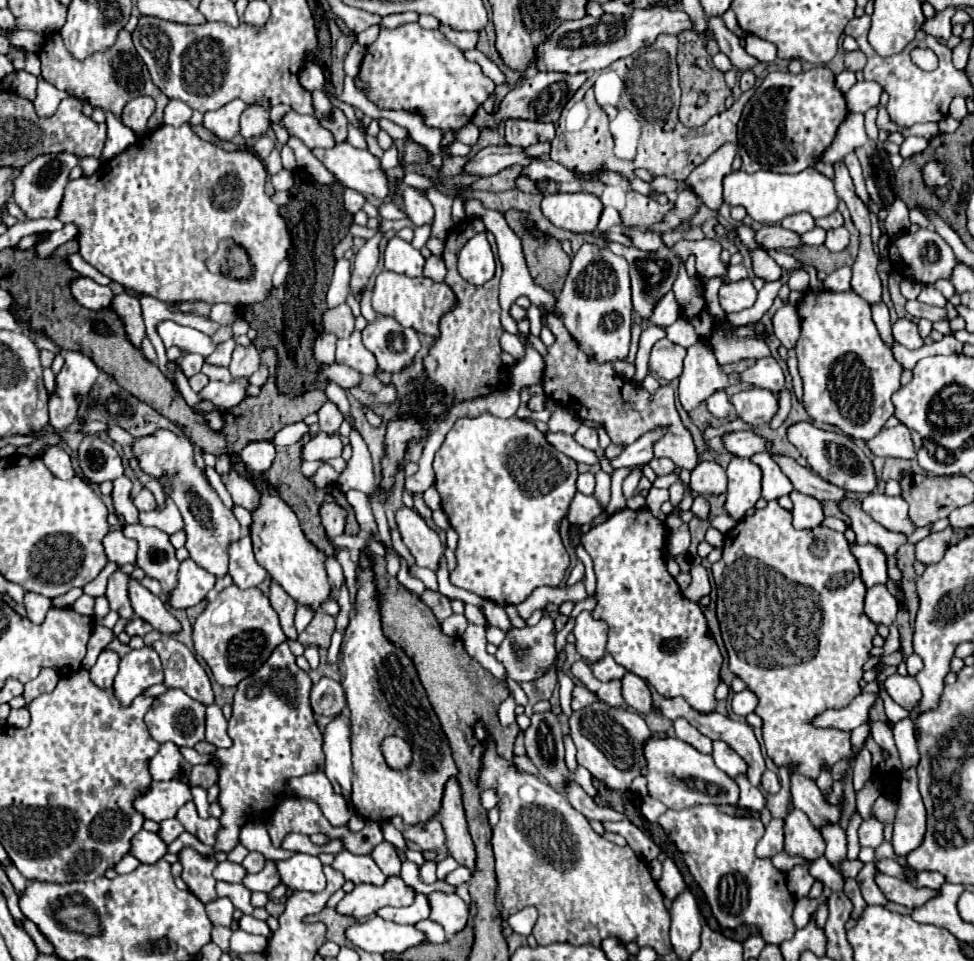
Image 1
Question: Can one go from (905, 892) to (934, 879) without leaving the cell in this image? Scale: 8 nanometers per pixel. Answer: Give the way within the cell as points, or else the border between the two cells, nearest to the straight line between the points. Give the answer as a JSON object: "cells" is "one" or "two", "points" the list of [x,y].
{"cells":"two","points":[[915,884],[917,887],[939,889]]}

